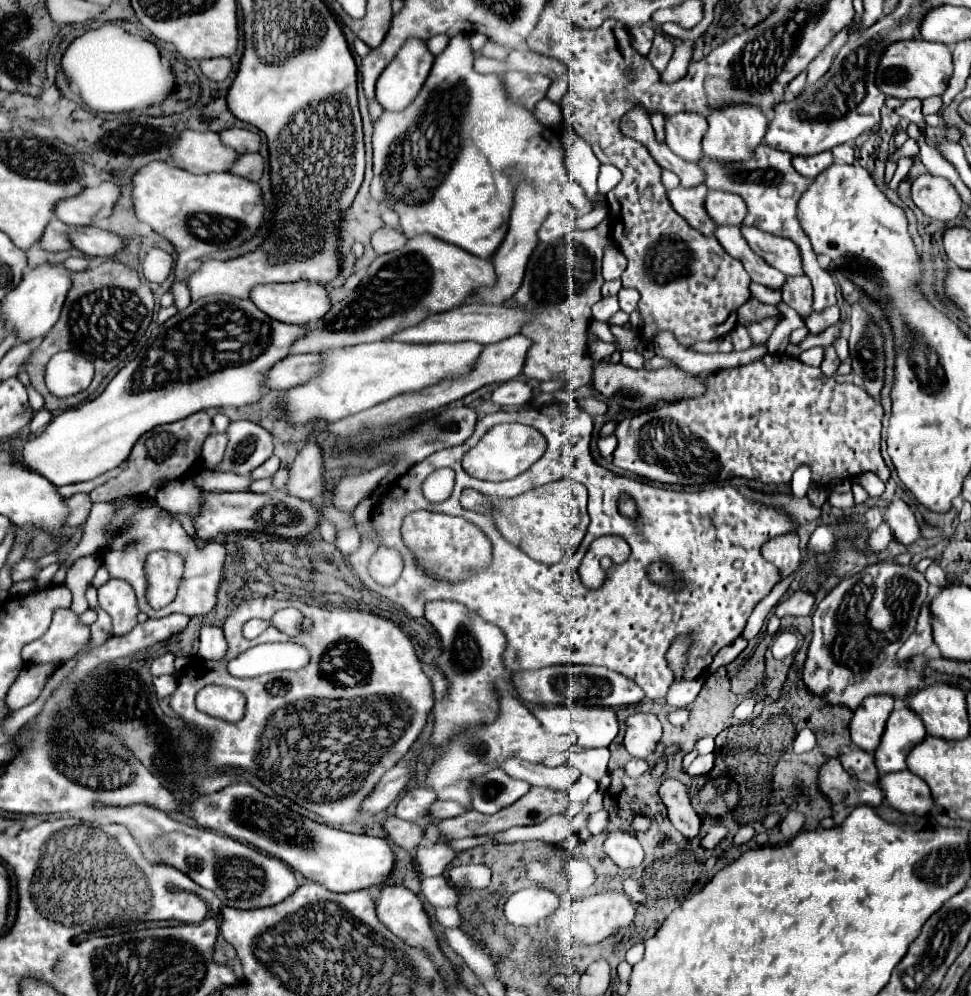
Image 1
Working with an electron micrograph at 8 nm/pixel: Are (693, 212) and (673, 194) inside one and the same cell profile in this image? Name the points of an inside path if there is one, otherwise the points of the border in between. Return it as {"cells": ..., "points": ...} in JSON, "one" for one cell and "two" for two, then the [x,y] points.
{"cells":"one","points":[[683,206]]}

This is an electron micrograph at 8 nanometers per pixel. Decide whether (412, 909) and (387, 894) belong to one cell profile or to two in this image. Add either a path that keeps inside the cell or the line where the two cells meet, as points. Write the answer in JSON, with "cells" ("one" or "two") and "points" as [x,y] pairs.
{"cells":"one","points":[[407,912]]}

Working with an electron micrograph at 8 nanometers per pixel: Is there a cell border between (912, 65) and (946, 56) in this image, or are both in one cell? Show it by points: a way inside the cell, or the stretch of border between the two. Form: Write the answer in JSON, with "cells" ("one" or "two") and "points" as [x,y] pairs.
{"cells":"one","points":[[927,63]]}

